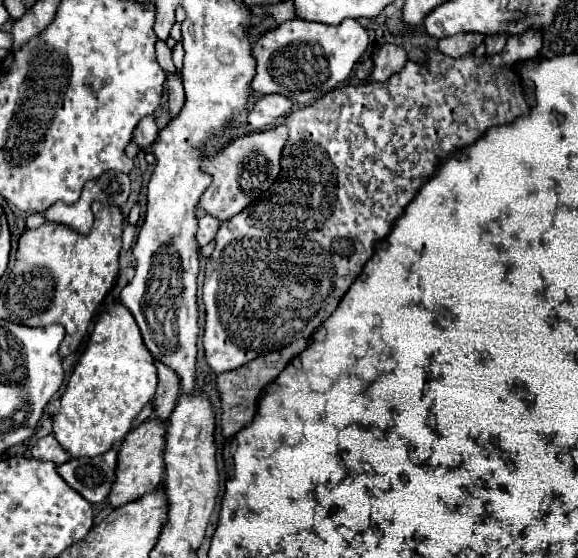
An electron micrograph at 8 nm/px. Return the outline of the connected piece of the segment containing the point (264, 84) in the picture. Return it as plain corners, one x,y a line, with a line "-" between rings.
297,18
283,22
253,44
255,76
251,88
259,94
283,94
299,106
313,104
351,74
367,44
367,32
353,18
343,20
339,26
313,24

